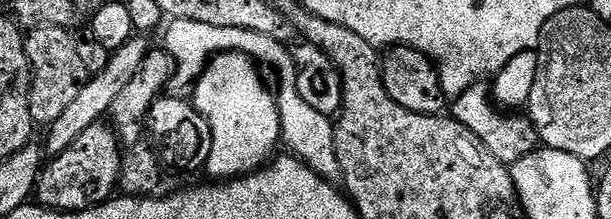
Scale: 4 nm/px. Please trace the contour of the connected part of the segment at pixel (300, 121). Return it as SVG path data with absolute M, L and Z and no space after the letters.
M173 19L169 23L171 26L165 27L166 42L164 48L172 56L174 61L174 81L173 85L193 87L202 75L203 70L210 63L211 58L216 54L246 54L253 58L255 63L261 64L267 71L274 73L274 78L278 81L276 86L276 97L278 100L278 115L280 116L280 128L282 137L280 139L283 147L287 146L289 153L300 159L308 168L327 180L341 179L340 160L336 160L336 148L334 147L334 122L328 115L321 115L316 112L300 96L300 88L296 84L298 67L294 60L291 47L274 40L263 33L245 30L244 28L218 28L215 25L200 24L195 20Z

